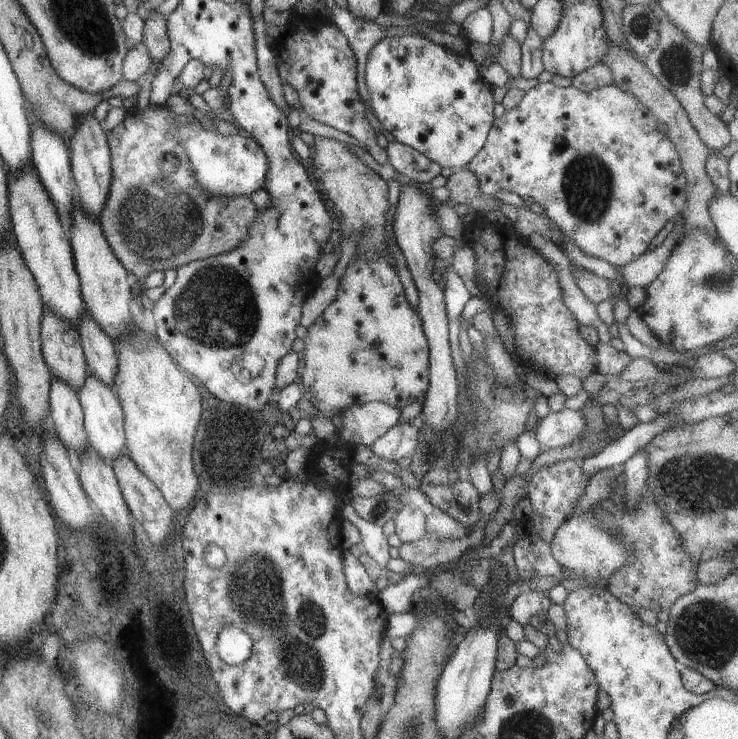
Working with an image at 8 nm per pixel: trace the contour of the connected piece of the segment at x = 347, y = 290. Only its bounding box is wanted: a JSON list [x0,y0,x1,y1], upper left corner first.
[300,256,430,418]

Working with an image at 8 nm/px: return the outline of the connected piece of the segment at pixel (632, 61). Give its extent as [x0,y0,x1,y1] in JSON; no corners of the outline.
[603,40,718,238]

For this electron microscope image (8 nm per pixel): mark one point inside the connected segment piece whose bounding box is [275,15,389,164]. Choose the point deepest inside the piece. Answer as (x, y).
(314, 56)

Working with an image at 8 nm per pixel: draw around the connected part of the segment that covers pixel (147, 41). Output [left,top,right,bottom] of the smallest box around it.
[142,10,170,66]

